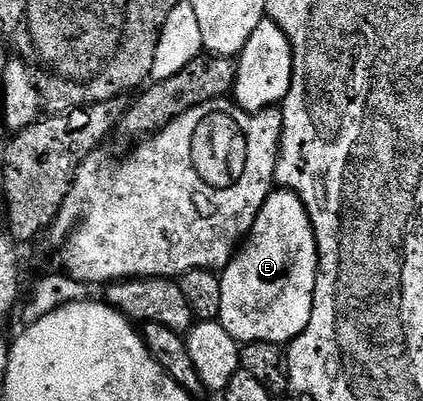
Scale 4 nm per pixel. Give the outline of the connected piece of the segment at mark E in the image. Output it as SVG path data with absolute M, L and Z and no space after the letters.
M274 190L259 210L253 229L245 237L239 251L220 273L223 302L219 323L231 338L242 345L251 342L271 342L288 345L296 336L303 334L307 322L311 322L313 295L317 285L317 239L311 226L311 218L305 203L288 190Z

